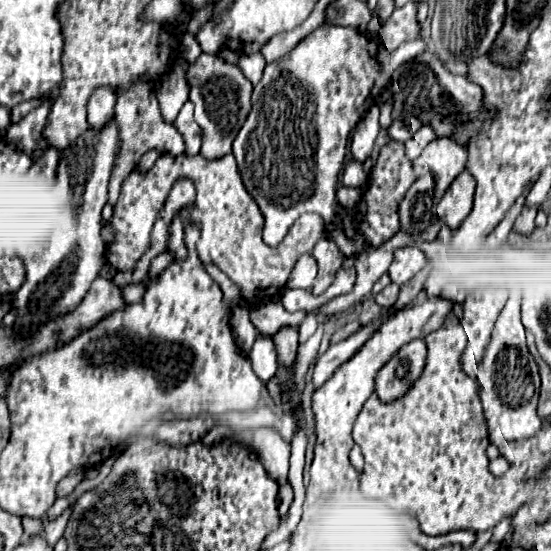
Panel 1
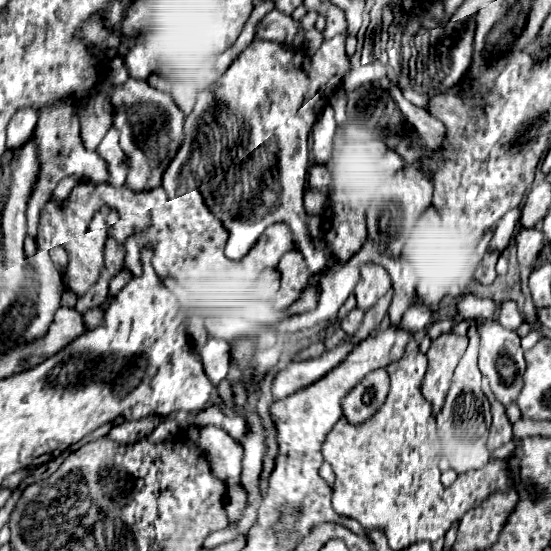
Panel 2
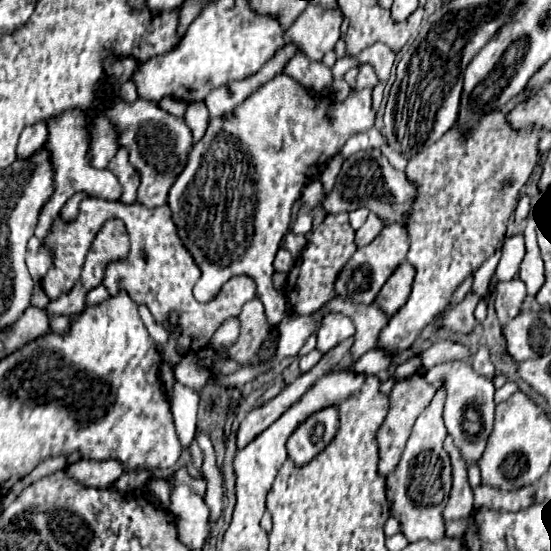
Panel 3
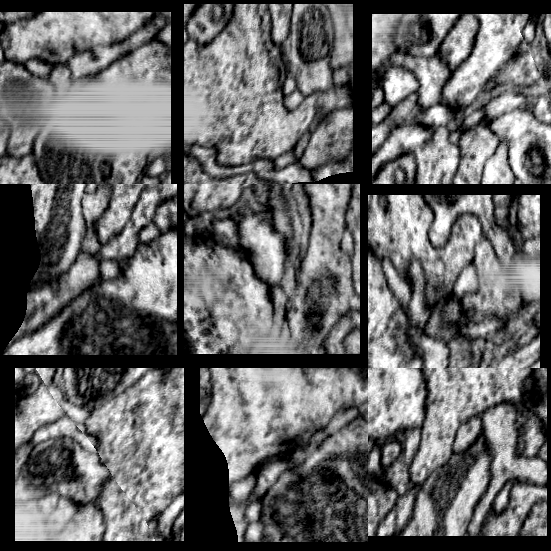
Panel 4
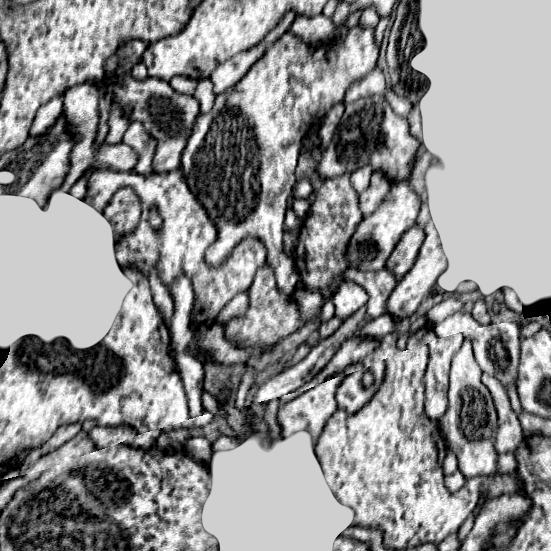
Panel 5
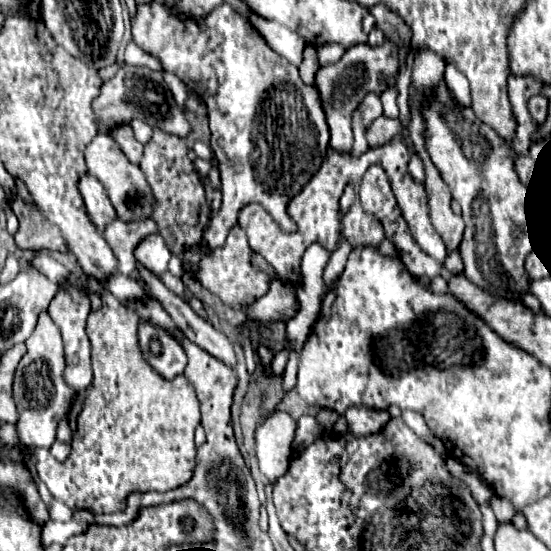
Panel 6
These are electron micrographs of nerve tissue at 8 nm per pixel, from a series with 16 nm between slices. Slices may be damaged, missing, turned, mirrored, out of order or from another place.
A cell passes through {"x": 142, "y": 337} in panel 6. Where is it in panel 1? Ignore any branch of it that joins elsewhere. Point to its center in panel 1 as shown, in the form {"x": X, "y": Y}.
{"x": 406, "y": 367}

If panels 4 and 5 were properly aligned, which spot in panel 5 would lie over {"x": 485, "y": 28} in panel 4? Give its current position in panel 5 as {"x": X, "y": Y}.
{"x": 430, "y": 240}

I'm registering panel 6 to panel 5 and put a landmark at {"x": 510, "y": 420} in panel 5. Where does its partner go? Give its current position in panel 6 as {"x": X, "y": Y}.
{"x": 0, "y": 389}

